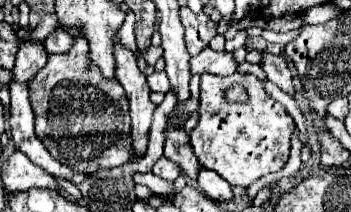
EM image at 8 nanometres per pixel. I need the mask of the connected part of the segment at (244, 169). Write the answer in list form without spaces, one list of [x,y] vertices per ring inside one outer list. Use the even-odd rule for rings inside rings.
[[[234,72],[232,76],[226,76],[226,78],[220,78],[214,74],[202,74],[202,96],[200,96],[200,108],[198,108],[198,124],[190,134],[190,144],[192,144],[194,154],[200,160],[200,164],[204,168],[218,172],[228,184],[248,188],[260,176],[270,174],[270,172],[278,172],[280,168],[284,168],[284,164],[288,162],[288,154],[290,154],[292,130],[294,130],[294,120],[280,106],[280,102],[276,102],[274,98],[270,98],[264,92],[264,88],[256,76],[240,74],[240,72]],[[234,82],[244,84],[244,88],[250,96],[250,100],[246,104],[230,104],[224,100],[224,90],[230,88]]]

